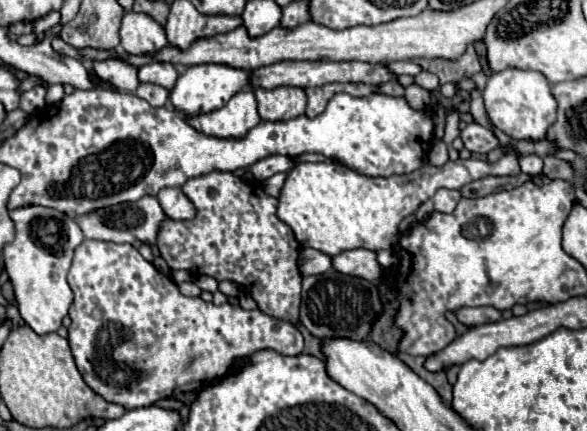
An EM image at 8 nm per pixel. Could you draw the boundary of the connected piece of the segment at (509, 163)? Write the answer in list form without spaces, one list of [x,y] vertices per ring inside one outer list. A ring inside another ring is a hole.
[[[540,139],[540,141],[516,141],[512,151],[508,151],[504,157],[500,157],[496,163],[490,161],[482,161],[482,159],[466,159],[466,161],[448,161],[444,167],[434,167],[434,165],[424,165],[420,169],[420,179],[418,173],[412,175],[392,175],[392,177],[366,177],[360,175],[344,165],[338,163],[300,163],[296,167],[292,167],[292,171],[286,177],[286,183],[280,191],[280,205],[278,205],[278,217],[290,225],[290,229],[296,235],[296,241],[302,247],[312,247],[318,249],[326,255],[338,255],[342,251],[350,251],[350,249],[372,249],[372,251],[380,251],[380,249],[392,249],[398,243],[398,225],[404,217],[412,215],[424,201],[432,199],[432,195],[436,193],[436,189],[462,189],[466,183],[472,183],[476,179],[494,175],[494,177],[502,177],[502,175],[518,175],[520,173],[520,165],[518,159],[522,155],[538,155],[538,157],[546,157],[546,155],[554,155],[558,151],[556,143],[550,139]]]

